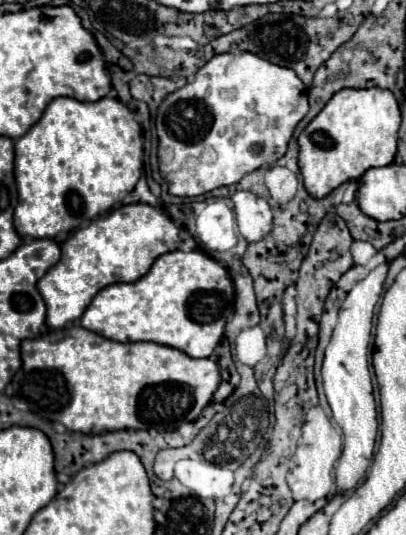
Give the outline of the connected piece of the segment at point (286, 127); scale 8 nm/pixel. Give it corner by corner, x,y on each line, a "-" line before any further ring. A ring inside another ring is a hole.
232,51
232,53
222,53
222,55
214,55
196,75
194,79
190,79
182,89
170,93
160,109
158,109
158,117
156,117
156,133
158,133
158,161
160,161
160,173
162,177
168,181
168,191
172,195
178,197
196,197
196,195
204,195
208,191
214,191
218,187
224,185
232,185
238,183
246,173
256,171
260,167
272,167
284,153
288,147
288,141
292,139
294,127
298,125
298,121
308,113
308,97
306,97
306,89
304,83
296,77
296,73
288,67
278,67
254,53
248,51

